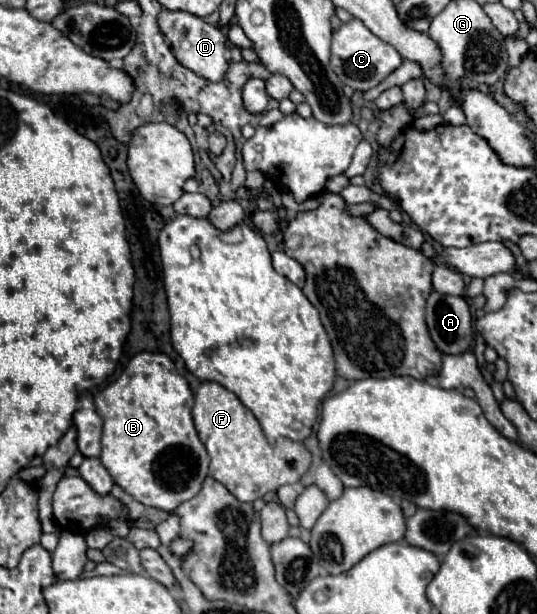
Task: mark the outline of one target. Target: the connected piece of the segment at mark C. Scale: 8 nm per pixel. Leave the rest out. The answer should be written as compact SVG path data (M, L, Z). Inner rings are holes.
M353 19L349 23L343 23L333 33L333 71L341 79L343 85L349 85L357 91L369 91L371 87L379 85L387 75L391 75L395 69L401 67L403 59L401 55L387 43L383 43L379 37L375 37L359 19Z

